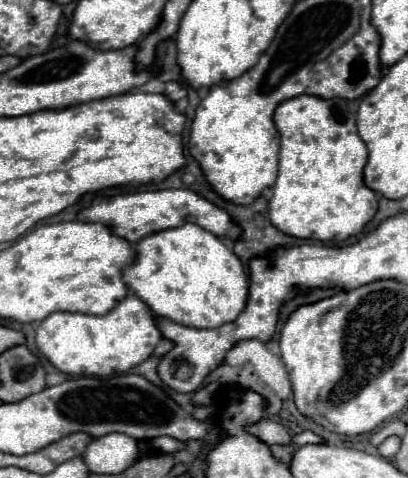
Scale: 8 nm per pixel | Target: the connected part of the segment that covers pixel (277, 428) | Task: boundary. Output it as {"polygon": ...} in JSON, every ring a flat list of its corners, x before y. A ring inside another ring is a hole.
{"polygon":[[261,419,261,421,245,427,245,431,249,431,251,435,255,435,257,439,261,439,267,445,271,445,271,443,289,445,291,443,291,435,287,433,287,429,281,423,271,421,271,419]]}

